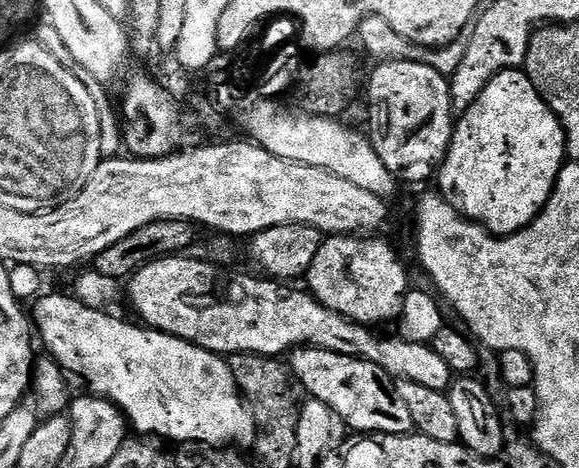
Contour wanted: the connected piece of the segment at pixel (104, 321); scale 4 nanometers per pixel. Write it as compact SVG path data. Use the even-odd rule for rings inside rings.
M72 294L66 296L46 296L41 295L35 301L36 309L31 309L30 316L34 321L35 331L44 339L44 344L48 347L47 355L55 360L60 365L65 373L71 374L73 372L76 376L81 376L82 379L88 383L87 391L97 398L109 400L111 404L116 405L121 412L124 413L124 419L129 425L132 424L137 428L137 433L143 434L148 438L156 438L152 436L165 436L168 440L185 440L186 443L192 444L220 444L216 446L232 446L235 445L237 449L248 450L256 447L256 420L253 413L250 411L249 405L245 403L240 394L240 388L234 382L234 374L228 368L228 361L223 355L208 352L204 348L200 348L197 344L191 344L185 340L179 340L176 336L171 336L165 332L157 332L155 328L141 326L139 323L127 324L124 320L119 320L116 316L110 315L107 311L100 311L98 309L90 309L84 306L82 302L75 300Z

